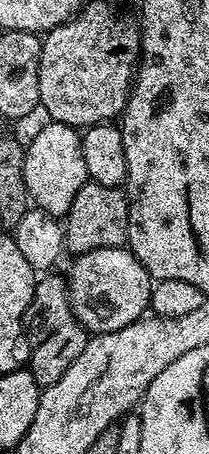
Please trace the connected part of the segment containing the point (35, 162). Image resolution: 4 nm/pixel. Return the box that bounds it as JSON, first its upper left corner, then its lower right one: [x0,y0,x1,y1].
[25,122,89,218]

